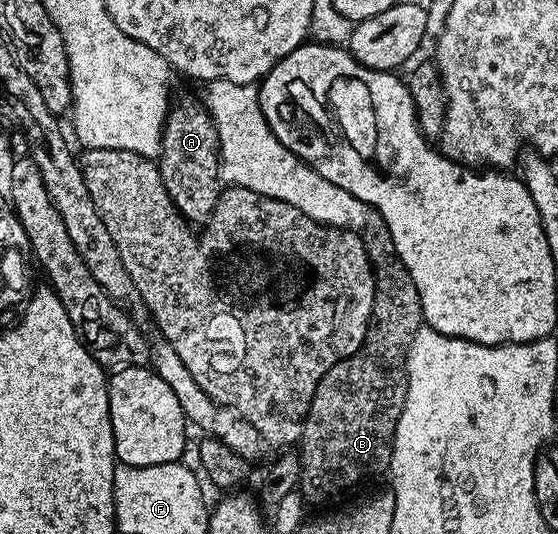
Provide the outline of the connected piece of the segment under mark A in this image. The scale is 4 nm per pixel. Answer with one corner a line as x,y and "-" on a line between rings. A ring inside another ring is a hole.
202,103
177,104
168,111
163,126
159,173
165,182
165,190
171,195
171,201
183,219
192,225
203,226
214,214
221,195
219,131
215,128
211,113

